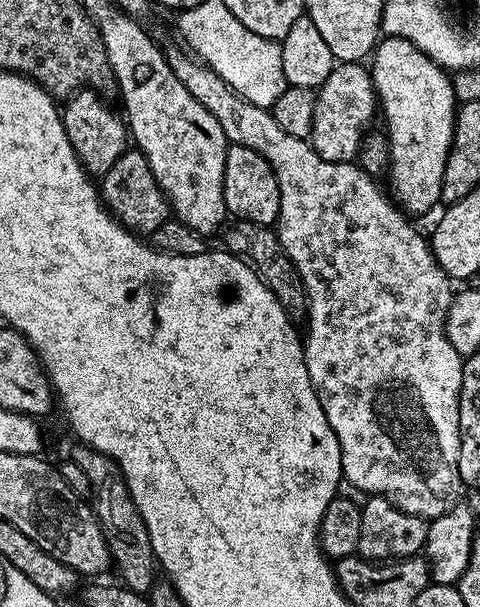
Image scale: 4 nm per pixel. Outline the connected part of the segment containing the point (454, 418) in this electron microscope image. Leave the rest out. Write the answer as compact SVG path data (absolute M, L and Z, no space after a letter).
M183 49L168 50L166 57L174 76L186 84L186 92L222 124L222 132L228 137L229 143L242 148L250 148L250 152L258 152L270 164L274 176L278 180L278 192L280 193L280 207L274 223L274 229L286 256L294 264L298 276L304 285L304 291L308 297L308 335L303 335L304 359L306 368L310 372L310 380L318 400L322 404L322 412L326 412L326 420L330 420L330 428L338 436L338 448L342 468L342 478L364 489L370 496L388 498L402 512L410 512L414 516L425 520L431 520L450 512L461 501L460 490L462 483L458 472L458 456L460 455L460 385L462 384L462 372L464 371L464 358L458 352L454 352L454 344L450 344L444 322L448 319L448 309L454 297L453 283L445 274L442 267L436 263L436 257L432 254L429 239L424 238L411 226L409 219L403 210L396 205L395 201L387 193L379 190L377 179L370 177L359 165L352 162L331 162L322 160L318 152L314 152L311 141L290 136L278 124L271 109L250 104L236 91L231 90L220 76L212 69L195 57L189 56Z

